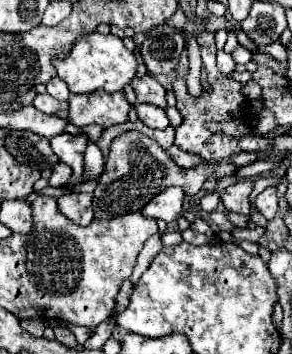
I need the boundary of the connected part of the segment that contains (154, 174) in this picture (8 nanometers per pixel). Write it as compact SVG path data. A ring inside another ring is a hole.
M133 129L125 131L119 137L113 139L105 173L99 177L97 189L93 191L95 217L111 219L115 215L125 215L125 213L131 213L131 211L139 211L143 207L143 203L149 203L159 191L167 189L171 185L179 185L185 191L185 195L197 195L203 187L203 181L209 175L215 175L219 179L223 175L231 175L235 165L247 165L251 161L255 161L255 155L253 153L243 153L241 161L239 159L229 159L229 161L223 161L223 163L209 163L209 165L195 167L195 169L181 169L165 153L165 149L161 149L157 145L157 141L143 135L141 131L133 131Z

